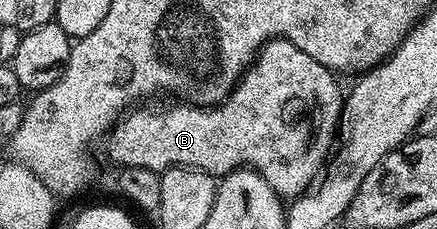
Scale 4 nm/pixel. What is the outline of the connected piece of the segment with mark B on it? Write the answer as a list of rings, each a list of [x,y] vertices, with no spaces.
[[[277,37],[262,46],[255,61],[244,70],[243,77],[236,82],[228,98],[218,105],[205,107],[176,103],[173,109],[165,113],[151,113],[141,107],[125,112],[107,134],[108,157],[116,167],[129,165],[157,171],[177,167],[200,169],[217,179],[234,172],[238,167],[247,167],[260,173],[281,199],[295,199],[317,180],[333,152],[346,100],[336,80],[337,74],[322,67],[318,59],[310,59],[306,51],[298,51],[294,43],[285,37]]]

